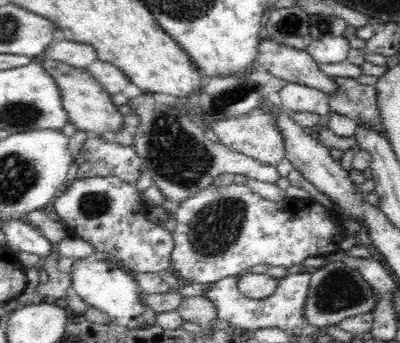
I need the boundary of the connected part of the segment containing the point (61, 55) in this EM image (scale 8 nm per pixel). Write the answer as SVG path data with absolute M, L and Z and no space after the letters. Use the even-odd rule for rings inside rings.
M58 41L50 43L44 50L44 57L71 65L72 67L85 68L97 59L97 53L90 44L76 41Z

